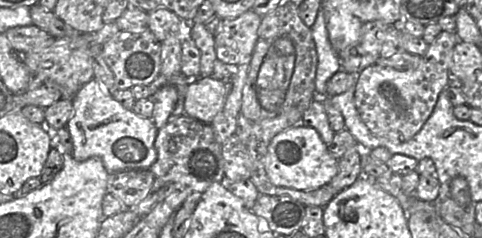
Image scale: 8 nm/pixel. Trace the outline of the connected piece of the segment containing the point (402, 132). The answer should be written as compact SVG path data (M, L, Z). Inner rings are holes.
M442 31L436 40L428 46L415 70L399 71L389 67L370 65L357 75L354 93L355 107L363 123L374 135L386 138L393 143L402 143L412 139L421 130L433 113L441 92L450 85L452 80L455 80L451 76L450 65L456 43L455 32Z

